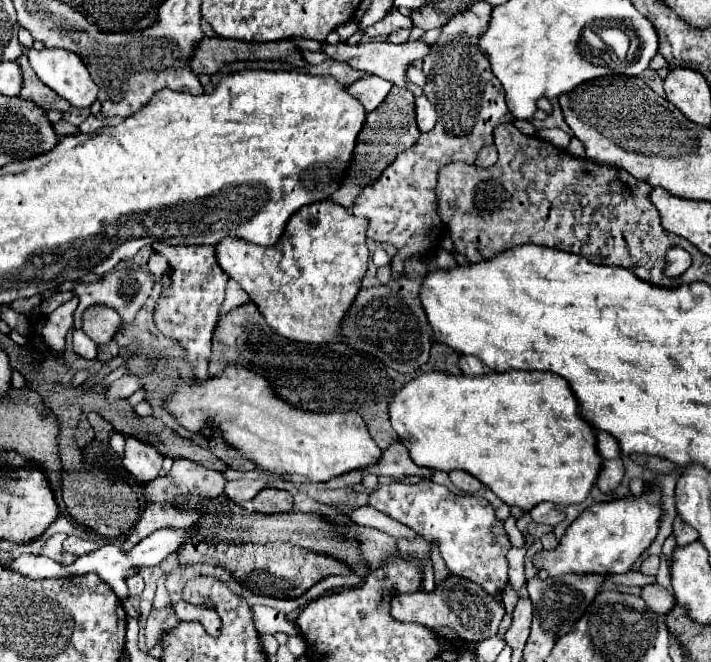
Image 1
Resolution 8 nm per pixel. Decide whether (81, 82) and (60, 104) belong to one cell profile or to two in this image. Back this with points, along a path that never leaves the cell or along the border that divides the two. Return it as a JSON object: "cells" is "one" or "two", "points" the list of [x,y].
{"cells":"two","points":[[25,52],[31,69],[34,70],[36,76],[46,86],[54,90],[56,94],[65,98],[71,106]]}

